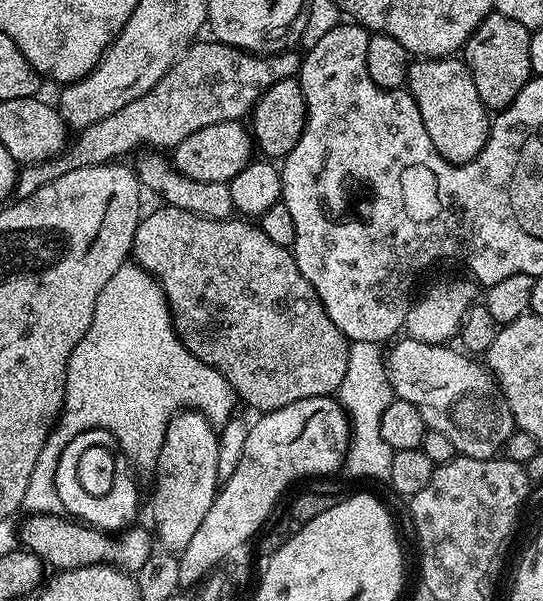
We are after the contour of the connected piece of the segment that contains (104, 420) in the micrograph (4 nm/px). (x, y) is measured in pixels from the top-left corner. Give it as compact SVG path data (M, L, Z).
M129 261L118 269L118 273L114 273L114 277L110 277L110 281L106 281L106 285L102 289L102 293L98 293L98 301L94 305L94 317L90 321L90 329L86 329L86 333L82 337L82 341L78 341L78 345L74 349L74 353L68 362L66 369L66 381L64 382L64 405L58 416L58 422L49 430L48 438L42 445L42 453L38 453L38 461L34 461L34 473L30 473L30 485L26 485L26 497L24 498L22 507L25 512L35 513L38 515L59 515L62 508L60 498L56 492L56 469L58 461L62 457L64 447L70 445L70 441L78 433L83 431L93 431L95 427L101 427L104 431L109 431L116 439L116 446L122 452L123 457L129 464L135 465L137 468L148 467L155 468L160 450L162 449L162 441L166 437L166 429L168 423L178 412L185 409L195 409L200 414L207 417L208 422L213 425L223 425L233 418L234 411L232 406L237 406L238 396L233 391L232 386L224 379L223 373L218 369L214 369L210 365L206 365L202 361L198 361L198 357L194 357L194 353L190 353L186 349L186 345L182 345L182 341L176 336L176 330L172 327L172 315L168 311L168 298L164 296L164 291L156 282L155 275L151 271L143 271L135 262Z

